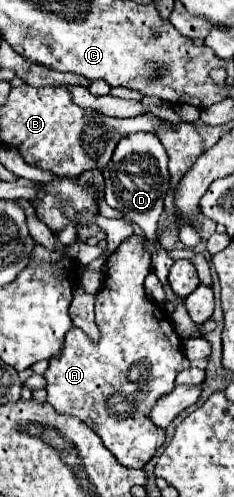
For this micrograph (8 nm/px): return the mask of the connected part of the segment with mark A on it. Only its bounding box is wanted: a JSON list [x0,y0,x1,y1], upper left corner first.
[43,235,189,469]

